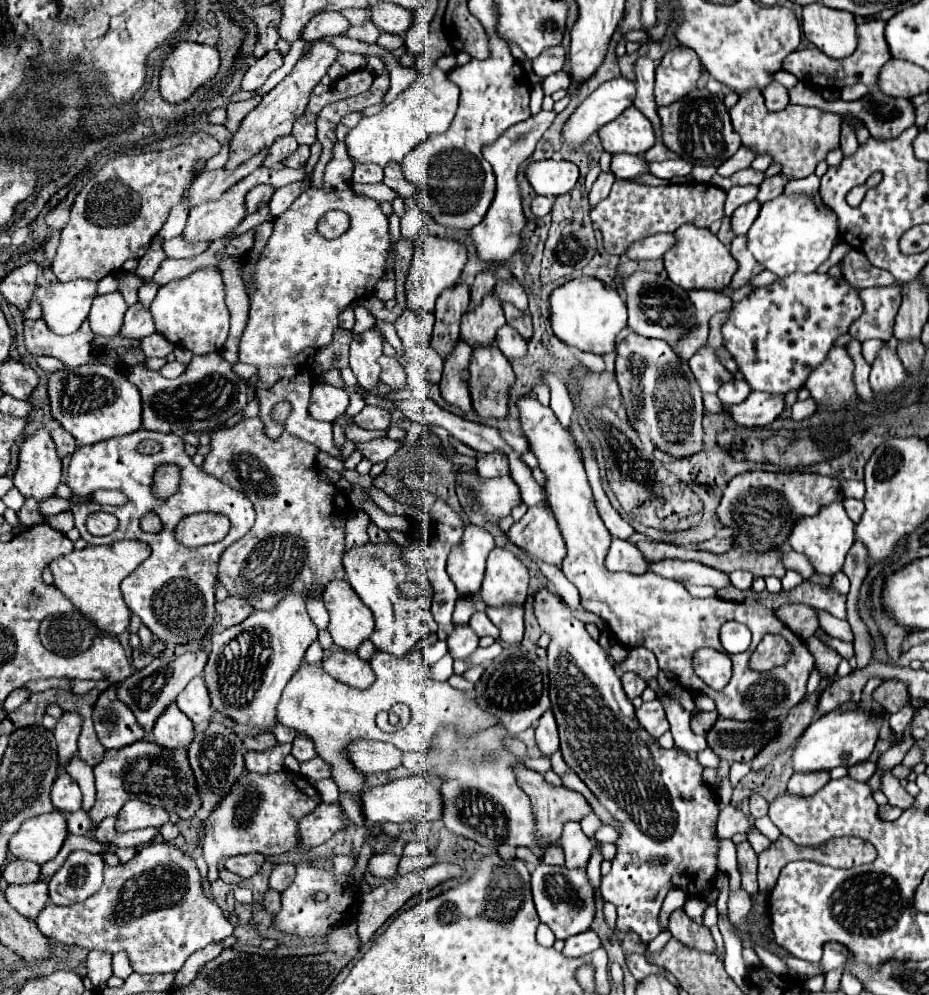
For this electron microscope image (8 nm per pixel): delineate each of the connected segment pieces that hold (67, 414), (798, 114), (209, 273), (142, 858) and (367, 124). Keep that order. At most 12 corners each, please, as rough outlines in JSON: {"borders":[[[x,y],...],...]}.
{"borders":[[[109,365],[49,373],[51,415],[81,445],[141,427],[135,385]],[[759,89],[729,109],[743,145],[791,179],[839,147],[841,117],[767,111]],[[217,267],[157,291],[157,333],[195,355],[229,335]],[[149,843],[45,937],[179,971],[233,935],[191,855]],[[435,67],[345,139],[353,163],[399,163],[445,133],[459,89]]]}

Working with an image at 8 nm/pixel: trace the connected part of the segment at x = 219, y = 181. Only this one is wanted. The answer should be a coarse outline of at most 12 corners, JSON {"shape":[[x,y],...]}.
{"shape":[[269,147],[235,171],[201,173],[191,185],[191,207],[221,197],[241,177],[261,167]]}

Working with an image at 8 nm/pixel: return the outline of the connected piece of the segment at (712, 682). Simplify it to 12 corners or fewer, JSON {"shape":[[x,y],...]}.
{"shape":[[699,649],[695,673],[713,689],[731,677],[731,659],[715,649]]}

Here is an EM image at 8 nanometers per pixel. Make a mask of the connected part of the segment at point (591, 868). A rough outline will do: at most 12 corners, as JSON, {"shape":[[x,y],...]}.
{"shape":[[599,843],[593,849],[589,863],[587,875],[595,891],[601,883],[599,873],[603,855],[599,851]]}

